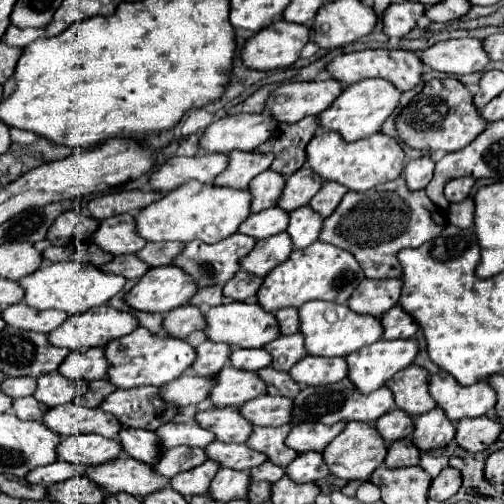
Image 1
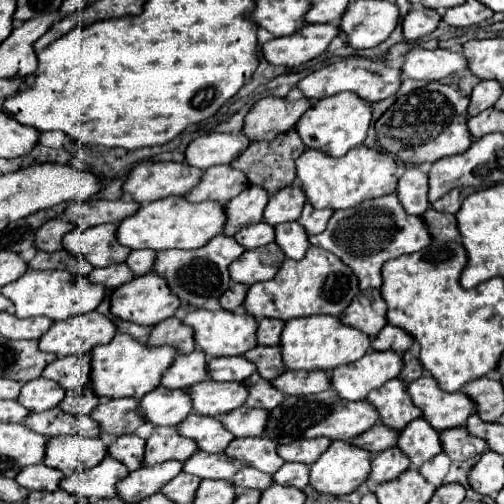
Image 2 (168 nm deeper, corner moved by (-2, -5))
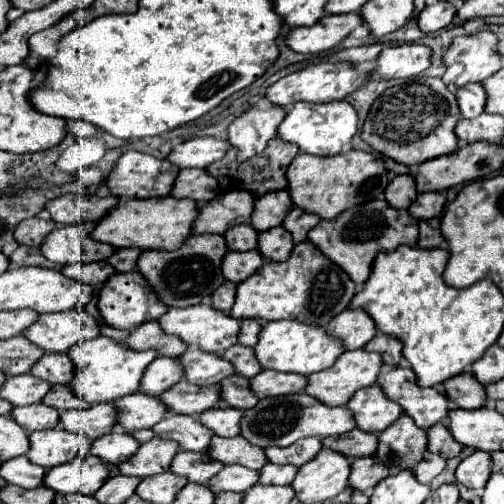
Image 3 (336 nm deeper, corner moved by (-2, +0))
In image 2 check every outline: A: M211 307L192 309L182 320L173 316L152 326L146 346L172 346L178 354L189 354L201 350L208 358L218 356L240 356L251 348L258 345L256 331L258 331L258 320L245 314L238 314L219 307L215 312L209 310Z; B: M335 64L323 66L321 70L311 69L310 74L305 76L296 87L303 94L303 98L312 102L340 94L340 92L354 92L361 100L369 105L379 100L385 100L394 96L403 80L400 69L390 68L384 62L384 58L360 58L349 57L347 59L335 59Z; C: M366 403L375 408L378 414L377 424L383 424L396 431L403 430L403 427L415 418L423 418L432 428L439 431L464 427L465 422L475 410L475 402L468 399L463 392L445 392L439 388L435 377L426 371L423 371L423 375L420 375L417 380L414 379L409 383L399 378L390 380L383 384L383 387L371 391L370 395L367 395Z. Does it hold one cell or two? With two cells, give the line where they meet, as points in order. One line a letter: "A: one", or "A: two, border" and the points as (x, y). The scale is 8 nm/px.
A: two, border (180, 322), (185, 323), (192, 330), (192, 337), (196, 348)
B: one
C: two, border (406, 383), (406, 393), (419, 410), (420, 417)

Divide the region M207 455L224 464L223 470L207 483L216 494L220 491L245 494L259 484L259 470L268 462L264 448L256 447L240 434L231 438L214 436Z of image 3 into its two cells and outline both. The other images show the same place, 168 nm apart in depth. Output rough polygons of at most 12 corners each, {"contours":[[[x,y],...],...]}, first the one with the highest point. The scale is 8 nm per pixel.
{"contours":[[[240,434],[214,436],[207,455],[224,466],[260,470],[264,448]],[[226,465],[207,486],[216,494],[245,494],[259,484],[259,470]]]}

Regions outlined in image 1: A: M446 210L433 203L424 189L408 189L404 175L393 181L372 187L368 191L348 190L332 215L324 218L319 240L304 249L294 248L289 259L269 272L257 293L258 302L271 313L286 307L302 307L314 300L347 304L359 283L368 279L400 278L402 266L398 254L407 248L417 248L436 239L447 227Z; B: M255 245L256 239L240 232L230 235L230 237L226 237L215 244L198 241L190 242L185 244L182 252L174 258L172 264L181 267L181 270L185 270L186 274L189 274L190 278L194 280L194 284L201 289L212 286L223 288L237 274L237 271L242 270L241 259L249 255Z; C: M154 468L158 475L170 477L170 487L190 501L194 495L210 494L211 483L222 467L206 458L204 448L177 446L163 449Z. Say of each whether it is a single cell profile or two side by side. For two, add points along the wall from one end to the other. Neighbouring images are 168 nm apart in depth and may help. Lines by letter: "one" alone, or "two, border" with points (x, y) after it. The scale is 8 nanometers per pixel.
A: two, border (319, 240), (324, 240), (347, 250), (354, 257), (366, 277)
B: one
C: two, border (207, 460), (189, 468), (171, 478)

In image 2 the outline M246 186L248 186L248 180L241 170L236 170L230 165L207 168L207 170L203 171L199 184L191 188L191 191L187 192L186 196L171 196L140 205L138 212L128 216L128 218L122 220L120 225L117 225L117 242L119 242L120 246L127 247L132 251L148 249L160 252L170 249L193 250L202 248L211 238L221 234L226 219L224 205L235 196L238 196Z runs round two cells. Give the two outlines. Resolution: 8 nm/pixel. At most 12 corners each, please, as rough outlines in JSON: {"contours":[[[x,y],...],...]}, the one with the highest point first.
{"contours":[[[220,165],[203,171],[187,192],[193,203],[225,205],[248,186],[241,170]],[[171,196],[117,225],[132,251],[193,250],[221,234],[219,202]]]}

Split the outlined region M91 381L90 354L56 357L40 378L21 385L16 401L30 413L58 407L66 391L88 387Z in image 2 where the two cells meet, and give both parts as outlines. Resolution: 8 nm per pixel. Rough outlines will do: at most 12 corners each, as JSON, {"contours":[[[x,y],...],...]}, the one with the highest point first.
{"contours":[[[90,354],[56,357],[41,377],[65,391],[88,387]],[[48,378],[24,382],[16,401],[30,413],[58,407],[66,391]]]}

